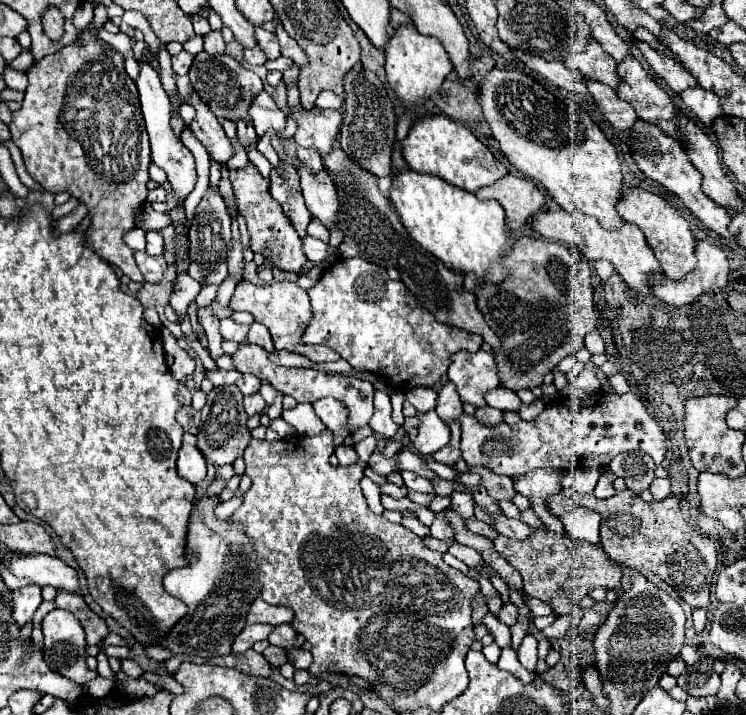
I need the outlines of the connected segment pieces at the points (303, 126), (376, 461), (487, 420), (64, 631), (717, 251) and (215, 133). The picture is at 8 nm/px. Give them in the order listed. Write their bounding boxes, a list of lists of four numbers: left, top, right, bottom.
[[290,108,342,158],[368,450,398,476],[474,406,504,424],[42,608,96,684],[650,240,728,306],[188,92,234,162]]

